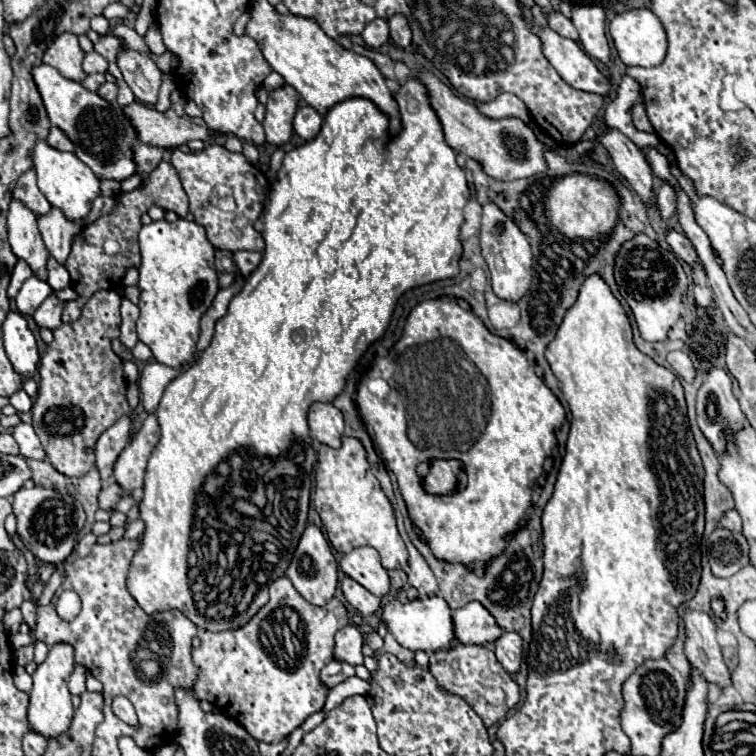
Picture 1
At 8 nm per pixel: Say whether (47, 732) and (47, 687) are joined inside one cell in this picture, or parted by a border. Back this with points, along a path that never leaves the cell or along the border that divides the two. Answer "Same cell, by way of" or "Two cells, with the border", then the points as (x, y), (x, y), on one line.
Same cell, by way of (50, 717)

